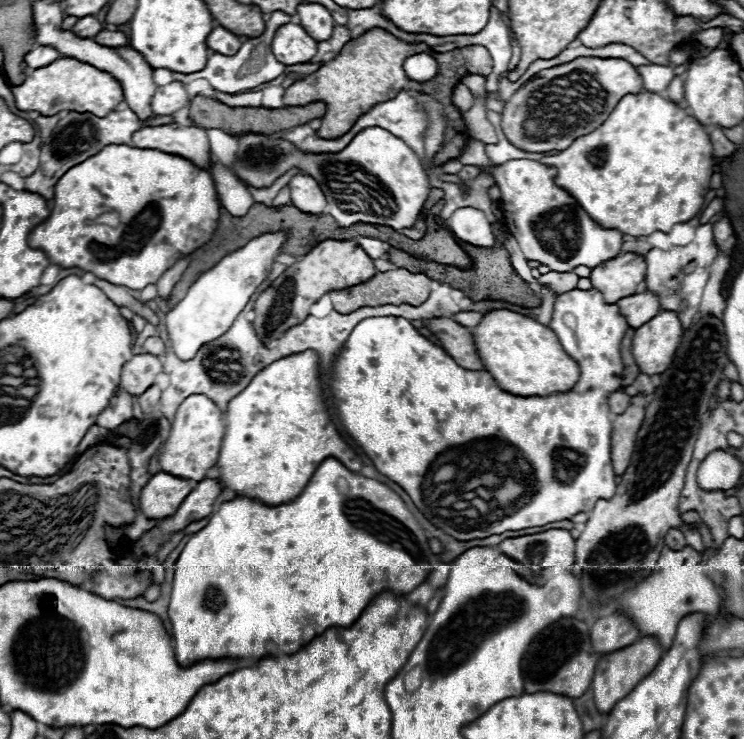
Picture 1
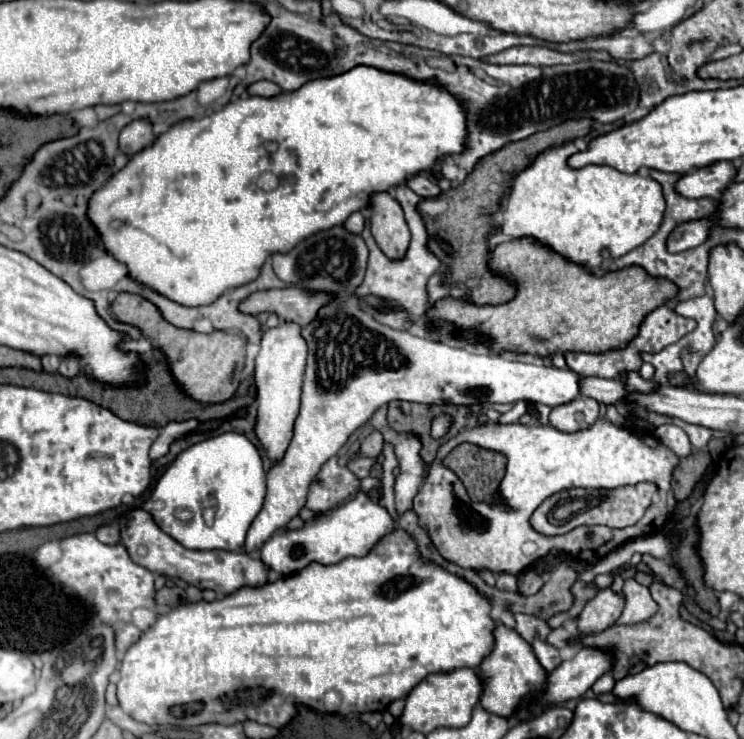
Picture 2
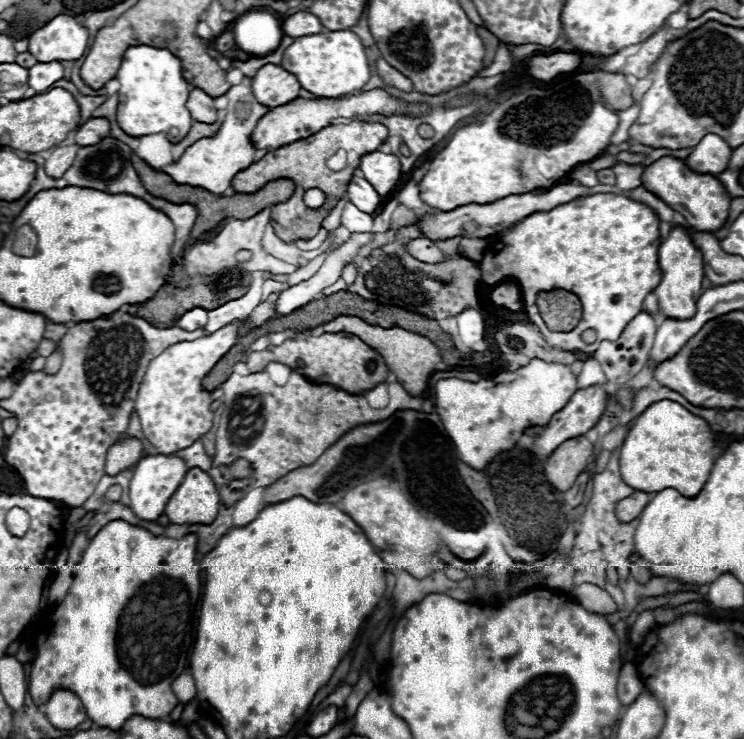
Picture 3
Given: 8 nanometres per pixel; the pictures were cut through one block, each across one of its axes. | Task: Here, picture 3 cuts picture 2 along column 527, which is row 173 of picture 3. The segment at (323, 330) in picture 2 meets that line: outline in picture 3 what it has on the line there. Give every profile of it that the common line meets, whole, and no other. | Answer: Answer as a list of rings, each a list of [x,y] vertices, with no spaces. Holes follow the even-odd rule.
[[[370,152],[360,158],[360,166],[354,175],[365,178],[378,190],[378,194],[386,196],[392,192],[392,188],[400,180],[400,160],[394,154],[384,154],[384,152]]]

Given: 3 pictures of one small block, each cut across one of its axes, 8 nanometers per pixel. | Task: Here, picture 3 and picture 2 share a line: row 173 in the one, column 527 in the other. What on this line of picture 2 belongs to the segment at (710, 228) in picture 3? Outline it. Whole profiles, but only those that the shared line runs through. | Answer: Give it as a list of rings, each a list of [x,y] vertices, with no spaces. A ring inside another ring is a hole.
[[[496,622],[496,626],[494,626],[494,648],[482,660],[476,674],[482,682],[482,696],[480,696],[482,708],[492,712],[492,714],[498,714],[502,718],[510,718],[512,710],[516,710],[516,704],[520,700],[540,692],[544,682],[546,682],[546,672],[540,666],[538,658],[534,656],[532,646],[526,640],[522,640],[514,630],[506,628],[502,622]]]

